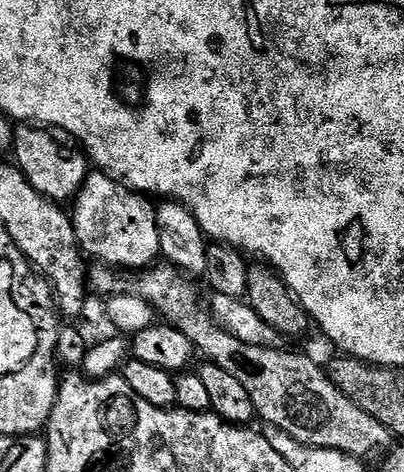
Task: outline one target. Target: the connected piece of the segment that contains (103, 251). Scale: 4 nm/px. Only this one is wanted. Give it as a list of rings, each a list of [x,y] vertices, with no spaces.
[[[90,170],[89,176],[83,181],[76,199],[71,203],[71,218],[75,237],[79,241],[82,252],[86,256],[94,255],[98,264],[114,269],[128,269],[140,272],[142,269],[152,267],[162,258],[159,245],[159,225],[157,224],[157,207],[152,198],[146,197],[132,187],[122,185],[112,175],[103,171]]]

